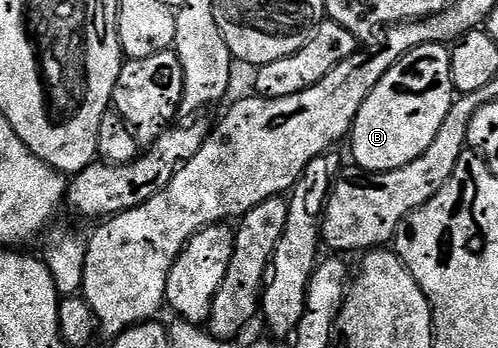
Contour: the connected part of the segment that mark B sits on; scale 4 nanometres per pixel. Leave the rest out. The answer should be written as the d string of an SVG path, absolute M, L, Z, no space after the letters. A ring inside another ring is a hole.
M443 43L418 45L406 53L374 85L374 89L362 101L358 117L352 123L352 159L361 172L393 171L410 165L430 149L446 113L454 102L452 85L452 52Z

